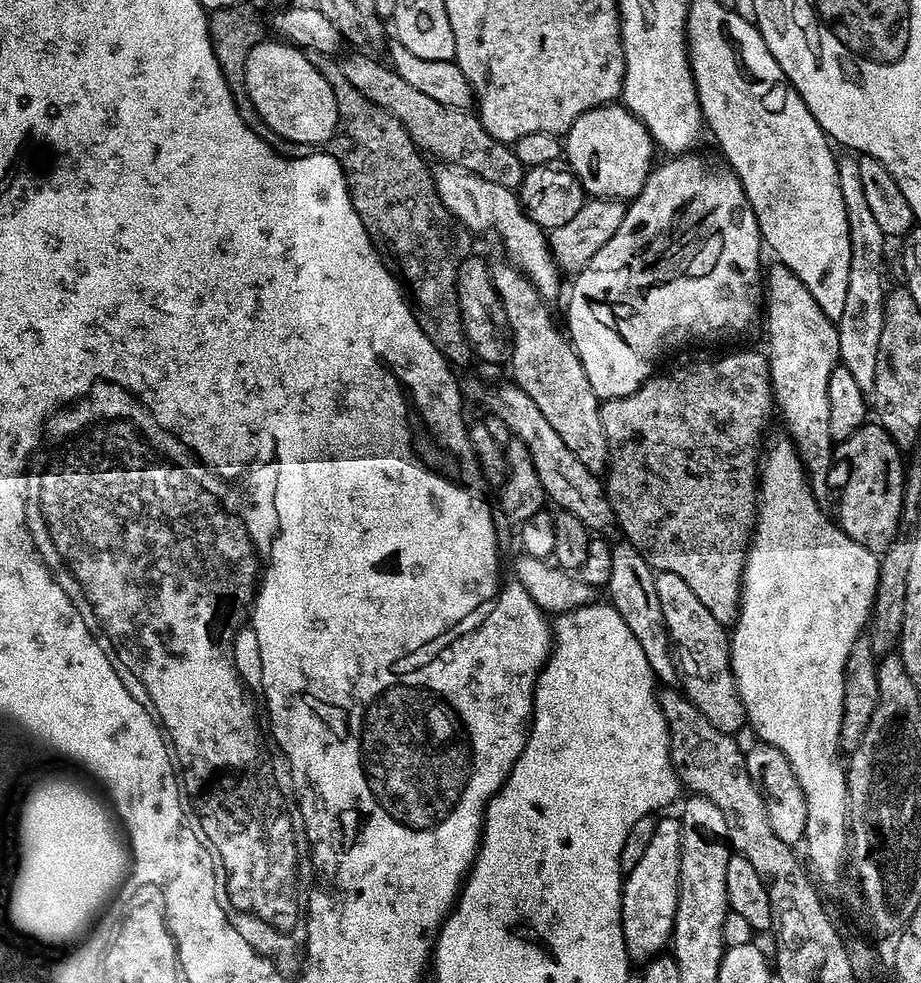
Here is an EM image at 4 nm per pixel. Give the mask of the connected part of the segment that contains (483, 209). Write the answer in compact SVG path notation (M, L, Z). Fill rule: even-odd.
M440 166L440 169L435 169L434 175L436 189L446 210L450 210L450 214L456 216L473 234L493 232L508 251L507 259L532 281L541 296L552 298L560 288L562 272L548 248L545 229L538 227L524 212L519 195L506 186L498 186L498 182L486 182L486 178L478 178L465 168Z

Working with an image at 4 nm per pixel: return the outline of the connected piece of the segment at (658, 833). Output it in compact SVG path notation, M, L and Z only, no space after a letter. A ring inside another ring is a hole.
M657 819L654 838L638 866L627 869L620 889L620 921L629 961L647 962L663 953L672 939L676 907L680 897L680 830L679 819Z

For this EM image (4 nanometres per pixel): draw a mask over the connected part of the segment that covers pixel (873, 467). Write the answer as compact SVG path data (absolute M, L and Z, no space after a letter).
M866 422L854 434L850 434L848 440L841 440L838 444L838 452L848 456L852 463L852 469L848 472L848 481L844 484L844 493L840 496L840 520L839 527L844 529L844 533L850 536L854 542L866 546L866 550L877 554L884 553L896 538L900 527L900 514L903 504L903 488L905 475L905 461L901 458L901 449L896 447L895 442L890 438L890 434L878 422Z

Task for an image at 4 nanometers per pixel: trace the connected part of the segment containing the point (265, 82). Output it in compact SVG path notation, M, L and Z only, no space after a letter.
M257 41L251 48L242 81L257 114L274 133L290 142L312 144L308 146L327 143L337 128L333 88L308 60L306 52L285 41L266 41Z

